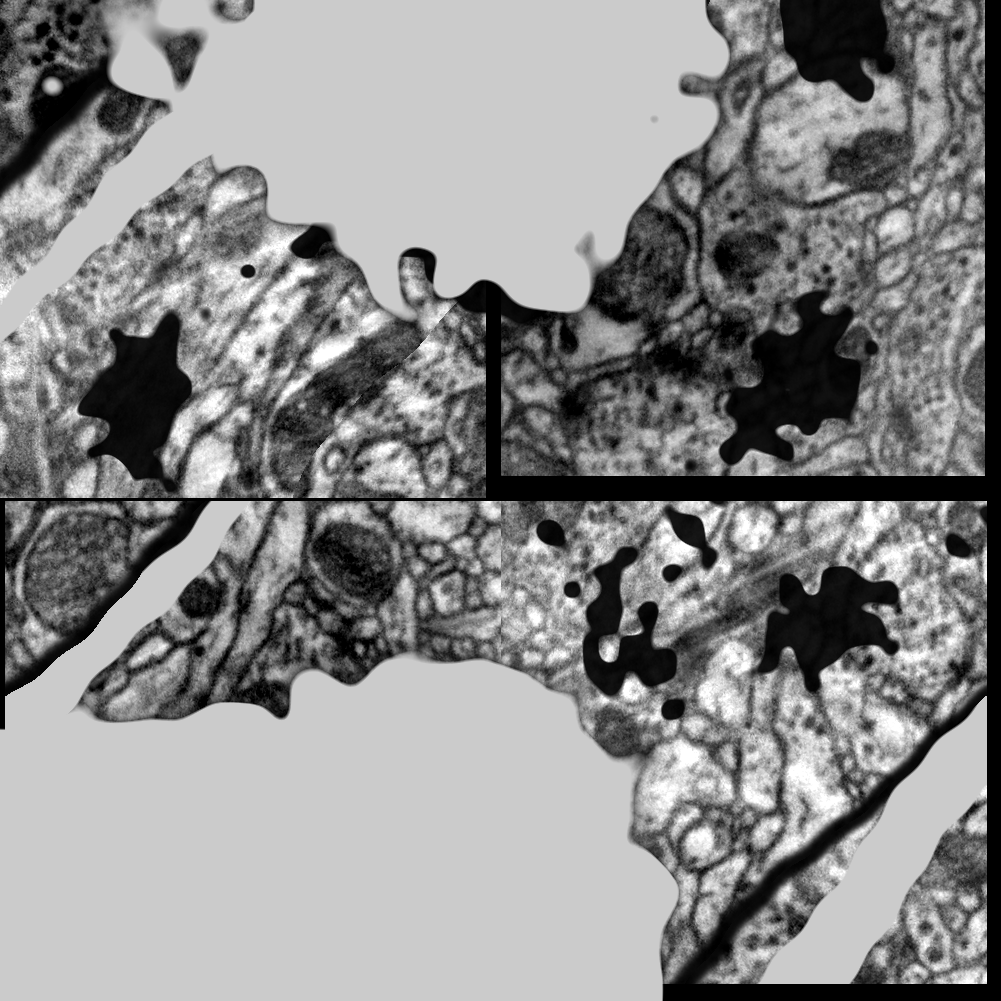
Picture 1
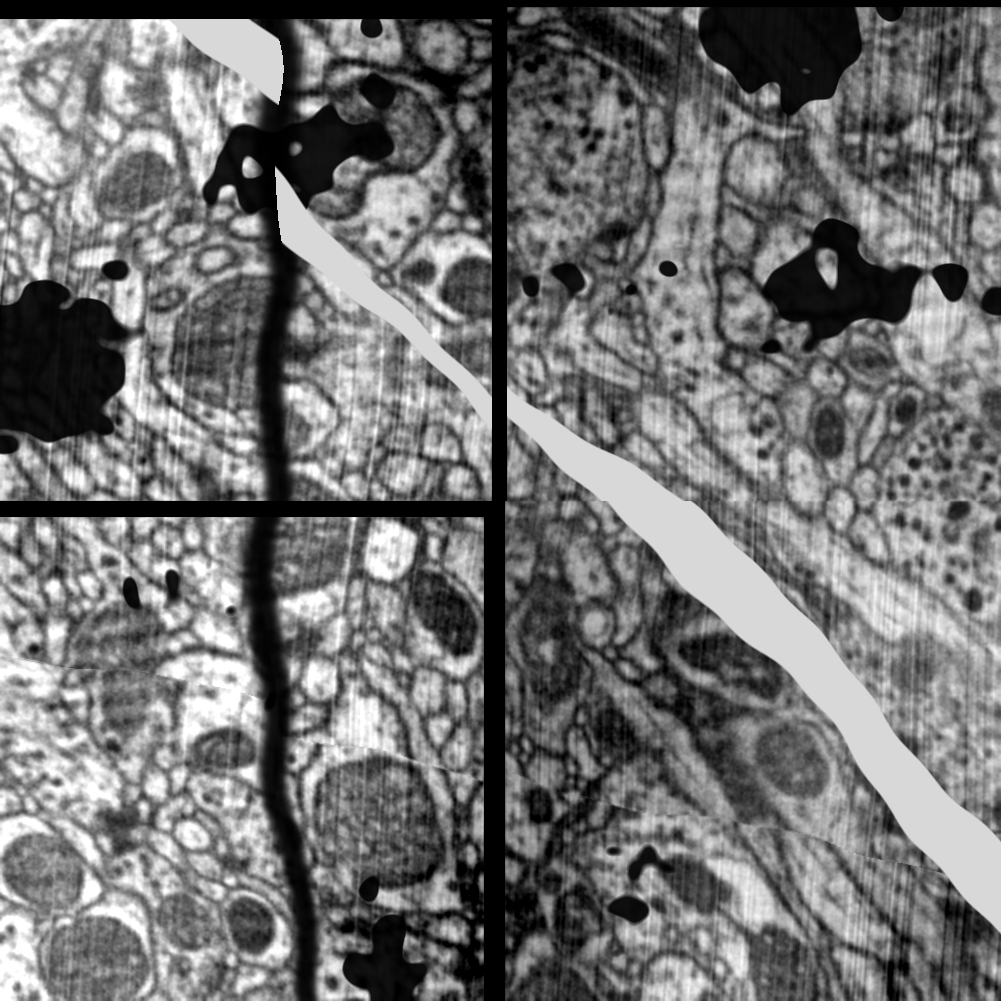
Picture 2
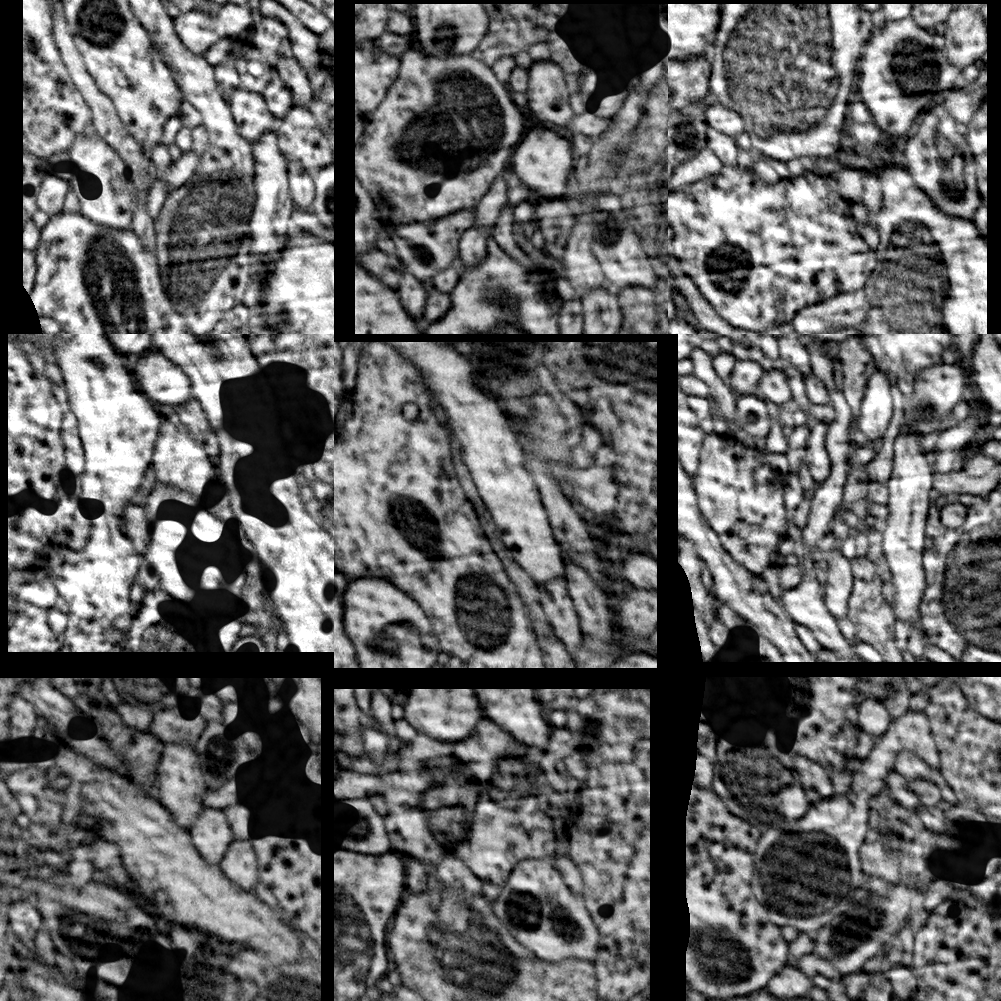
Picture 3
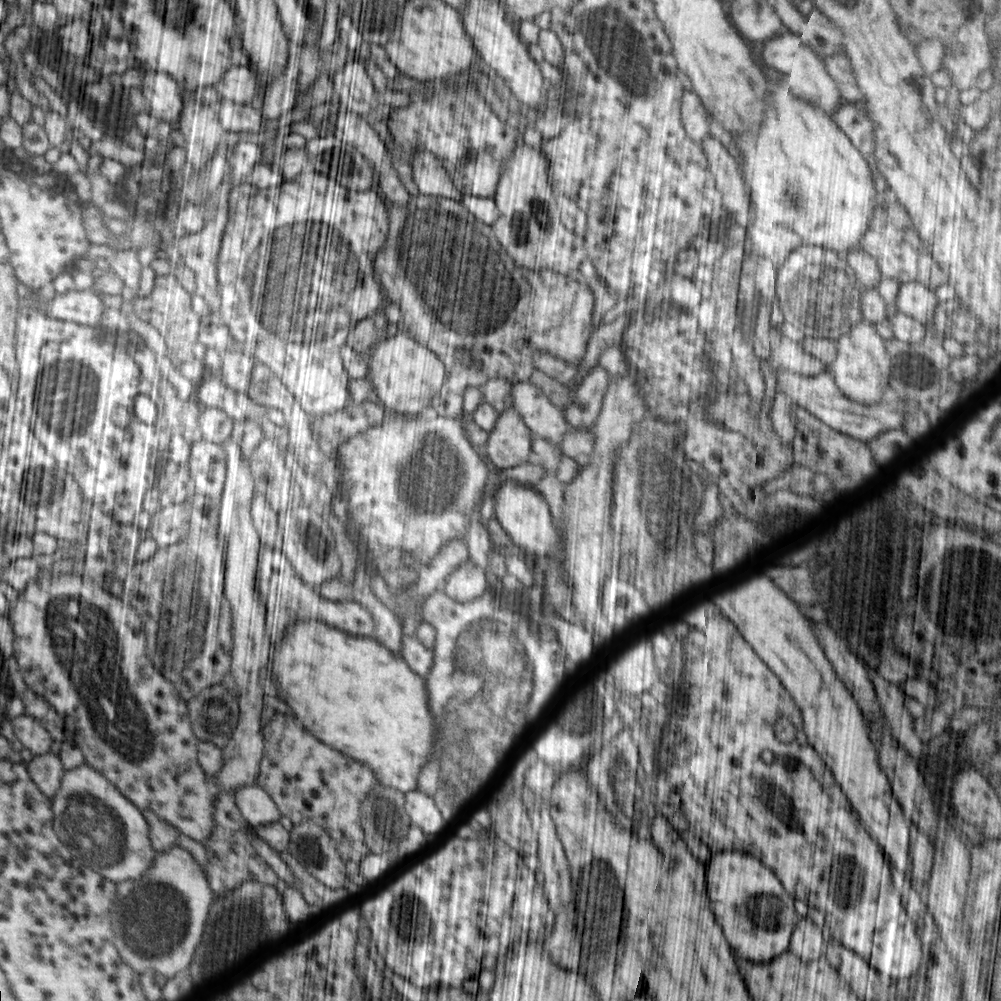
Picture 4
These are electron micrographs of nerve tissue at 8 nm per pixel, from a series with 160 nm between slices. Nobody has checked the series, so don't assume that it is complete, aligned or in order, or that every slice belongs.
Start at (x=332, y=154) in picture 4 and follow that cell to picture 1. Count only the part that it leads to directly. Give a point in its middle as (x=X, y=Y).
(x=182, y=616)

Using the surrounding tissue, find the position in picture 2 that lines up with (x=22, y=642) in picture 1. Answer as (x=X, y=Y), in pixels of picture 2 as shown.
(x=456, y=184)

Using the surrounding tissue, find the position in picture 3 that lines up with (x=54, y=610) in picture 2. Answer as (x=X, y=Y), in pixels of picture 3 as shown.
(x=163, y=173)

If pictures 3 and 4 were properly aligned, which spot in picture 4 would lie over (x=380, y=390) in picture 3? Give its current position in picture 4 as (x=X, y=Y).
(x=714, y=651)

